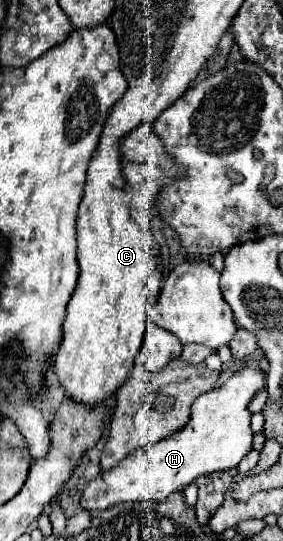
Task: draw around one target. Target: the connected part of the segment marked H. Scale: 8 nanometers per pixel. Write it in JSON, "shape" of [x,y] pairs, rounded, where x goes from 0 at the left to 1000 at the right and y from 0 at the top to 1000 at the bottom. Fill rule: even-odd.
{"shape":[[[862,678],[834,686],[784,715],[714,726],[678,745],[678,767],[657,789],[558,819],[516,823],[452,845],[438,845],[389,871],[360,871],[353,882],[297,900],[283,933],[311,945],[382,941],[431,926],[580,926],[601,911],[643,908],[693,882],[763,871],[827,867],[855,845],[890,830],[890,786],[883,786],[883,741],[933,719],[940,693],[919,682]]]}

